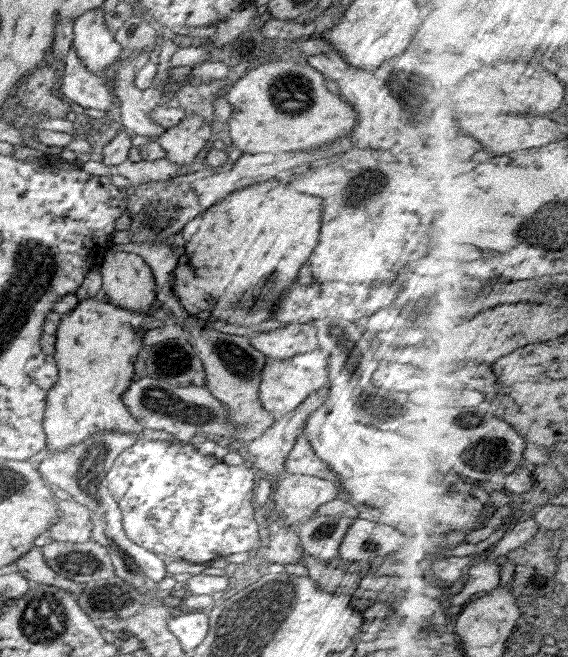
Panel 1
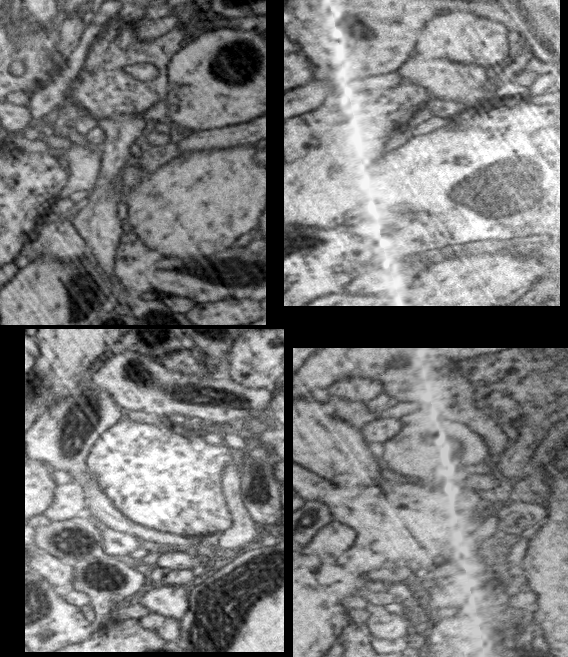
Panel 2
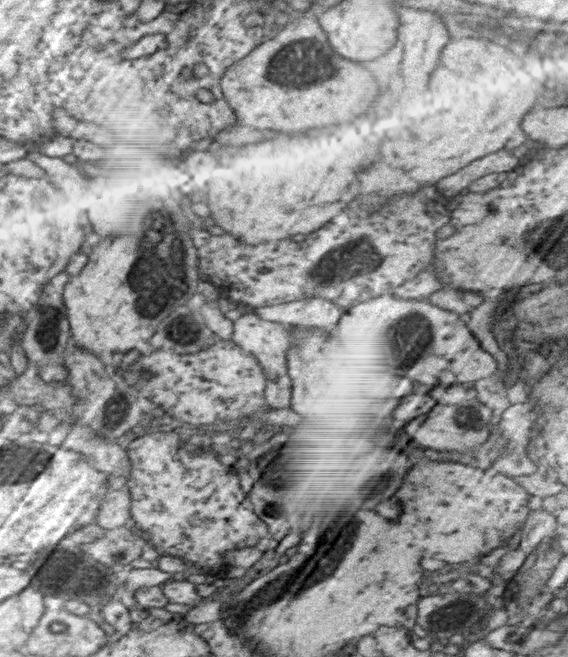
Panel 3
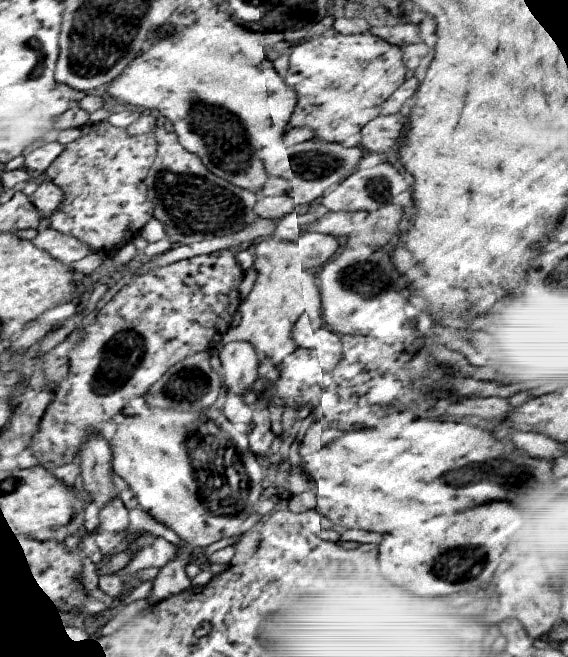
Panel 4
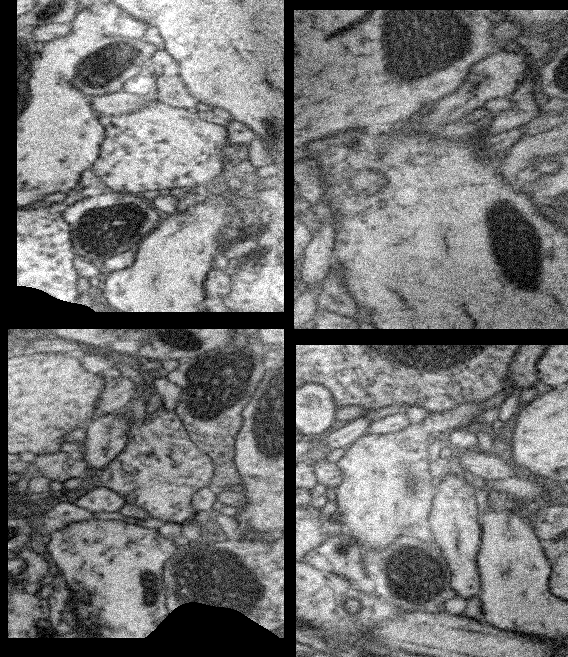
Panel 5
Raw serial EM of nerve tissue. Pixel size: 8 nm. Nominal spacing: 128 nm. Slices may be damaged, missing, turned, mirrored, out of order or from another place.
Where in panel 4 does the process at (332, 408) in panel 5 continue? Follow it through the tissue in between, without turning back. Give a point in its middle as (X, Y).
(172, 579)

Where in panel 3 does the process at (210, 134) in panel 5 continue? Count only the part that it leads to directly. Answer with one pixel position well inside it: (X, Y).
(455, 513)

